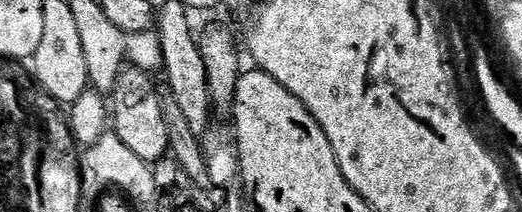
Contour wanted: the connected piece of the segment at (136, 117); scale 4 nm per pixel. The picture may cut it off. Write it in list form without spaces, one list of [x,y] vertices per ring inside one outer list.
[[[127,65],[118,73],[118,79],[112,91],[112,133],[140,160],[151,164],[157,164],[162,157],[170,154],[168,144],[168,124],[164,124],[164,112],[160,108],[162,94],[154,87],[154,82],[147,71],[141,70],[138,66]]]

